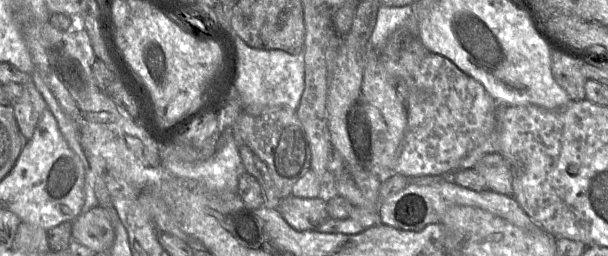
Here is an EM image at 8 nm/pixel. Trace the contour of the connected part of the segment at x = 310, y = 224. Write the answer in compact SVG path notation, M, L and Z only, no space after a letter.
M284 197L277 208L287 223L298 231L316 230L329 218L327 202L320 198Z

